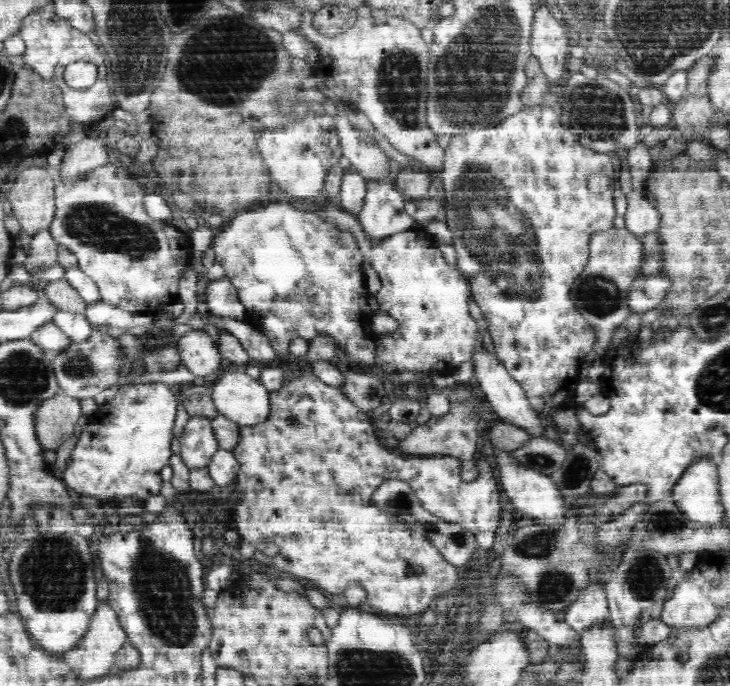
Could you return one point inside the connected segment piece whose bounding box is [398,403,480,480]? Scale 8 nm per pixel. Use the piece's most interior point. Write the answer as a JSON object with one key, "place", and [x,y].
{"place":[455,434]}

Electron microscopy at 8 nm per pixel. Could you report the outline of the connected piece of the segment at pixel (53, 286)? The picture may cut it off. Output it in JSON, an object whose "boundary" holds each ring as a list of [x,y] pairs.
{"boundary":[[[64,278],[41,285],[40,291],[59,311],[85,314],[88,307],[76,289]]]}

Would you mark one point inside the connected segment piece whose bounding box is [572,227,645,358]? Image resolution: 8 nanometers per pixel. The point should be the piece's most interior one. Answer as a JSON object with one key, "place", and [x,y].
{"place":[601,293]}

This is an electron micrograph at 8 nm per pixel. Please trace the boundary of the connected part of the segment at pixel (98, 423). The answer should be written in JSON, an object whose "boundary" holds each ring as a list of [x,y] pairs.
{"boundary":[[[160,381],[146,384],[130,382],[122,386],[114,398],[99,405],[97,410],[87,417],[86,428],[82,430],[71,452],[72,461],[67,464],[63,481],[74,490],[74,493],[98,500],[120,500],[120,498],[146,500],[159,494],[162,488],[160,470],[168,466],[173,455],[171,441],[174,438],[174,421],[179,401],[179,395]]]}

